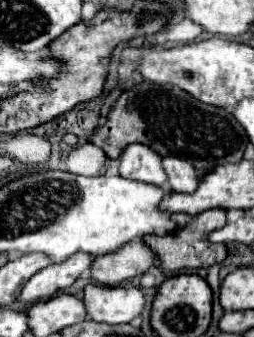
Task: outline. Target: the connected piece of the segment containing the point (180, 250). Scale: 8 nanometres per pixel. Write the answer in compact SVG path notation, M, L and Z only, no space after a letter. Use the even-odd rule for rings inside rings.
M212 209L196 215L188 225L180 227L174 233L168 233L164 237L158 235L146 235L144 241L154 249L158 259L162 261L164 271L180 271L180 269L196 269L196 267L212 267L216 263L222 263L228 255L228 249L224 243L212 243L208 235L214 229L220 229L226 225L226 211L224 209Z

